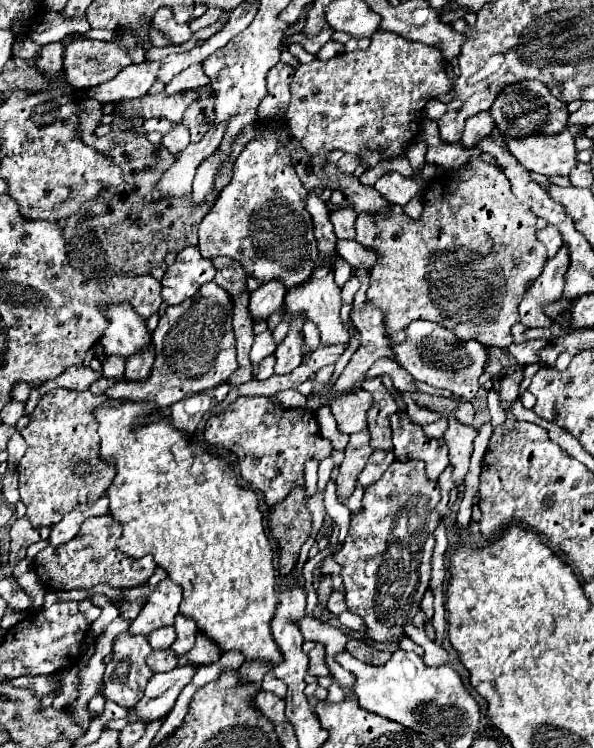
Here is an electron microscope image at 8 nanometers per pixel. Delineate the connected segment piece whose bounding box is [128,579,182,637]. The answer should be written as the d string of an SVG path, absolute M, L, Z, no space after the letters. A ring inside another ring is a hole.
M170 579L160 581L154 589L152 597L148 597L140 615L132 621L128 633L132 635L150 635L154 629L174 625L174 617L178 615L178 605L182 601L182 589Z

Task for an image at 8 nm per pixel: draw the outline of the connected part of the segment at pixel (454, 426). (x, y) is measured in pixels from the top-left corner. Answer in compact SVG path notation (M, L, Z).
M444 411L444 415L450 421L448 435L444 435L444 441L448 445L452 479L454 479L454 485L460 487L464 483L468 469L470 469L470 455L472 455L472 443L474 443L476 431L474 431L474 427L460 425L460 421L456 421L456 417L452 413Z

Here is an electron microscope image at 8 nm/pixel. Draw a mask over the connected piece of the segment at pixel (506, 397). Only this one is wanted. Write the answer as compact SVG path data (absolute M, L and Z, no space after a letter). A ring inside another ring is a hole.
M522 369L514 371L512 375L506 375L500 383L500 403L508 411L508 405L518 399L518 383L522 381Z

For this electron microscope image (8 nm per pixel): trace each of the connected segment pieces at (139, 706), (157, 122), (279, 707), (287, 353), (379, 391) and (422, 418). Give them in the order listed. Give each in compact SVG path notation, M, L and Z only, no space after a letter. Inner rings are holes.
M192 665L176 667L168 673L154 673L154 677L146 685L144 697L134 705L132 711L142 721L154 721L168 715L180 691L190 683L194 673L196 673L196 667Z
M150 119L150 121L144 121L144 129L146 131L158 131L158 133L168 133L176 127L176 123L168 121L168 119Z
M268 691L256 693L254 699L252 699L252 707L258 713L262 713L266 719L270 719L274 725L286 721L286 717L284 717L284 699L276 697L274 693L268 693Z
M286 309L282 311L282 321L288 323L288 335L286 339L276 347L276 367L274 373L276 375L284 375L290 373L294 367L298 367L302 363L302 349L304 349L304 321L306 315L298 313L298 315L290 315Z
M380 377L362 381L360 387L370 391L374 397L372 409L368 411L368 427L370 427L370 447L372 451L392 451L392 429L390 429L390 415L396 411L394 399L384 389Z
M400 392L398 394L405 402L407 406L407 413L413 423L424 426L437 421L441 417L440 413L422 409L421 407L418 407L414 400L410 399L410 397L402 397L402 393Z

